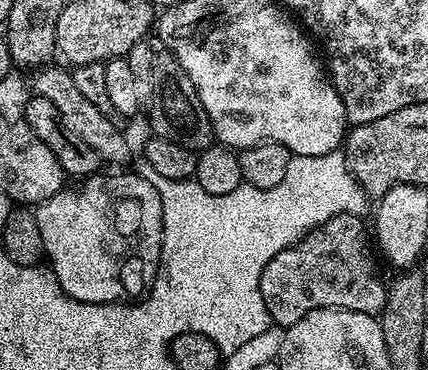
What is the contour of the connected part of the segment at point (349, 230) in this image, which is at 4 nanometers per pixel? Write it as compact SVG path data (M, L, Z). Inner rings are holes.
M337 215L322 226L314 227L298 243L293 243L288 249L276 253L264 265L264 273L260 273L260 297L264 297L266 311L270 315L271 324L283 329L296 325L300 317L312 313L316 309L348 309L356 313L368 313L378 317L385 309L387 284L382 283L382 275L378 272L378 263L374 260L375 248L372 246L368 227L357 215Z

